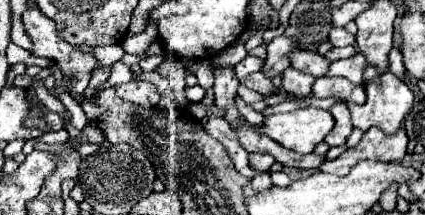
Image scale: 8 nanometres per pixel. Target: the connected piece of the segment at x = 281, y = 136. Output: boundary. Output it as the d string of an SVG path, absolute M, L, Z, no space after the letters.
M300 108L300 110L288 112L288 114L266 116L260 126L252 126L252 128L256 128L256 132L276 140L284 148L290 148L290 150L300 152L300 154L310 154L316 148L316 144L320 144L324 140L324 136L332 130L332 126L334 126L334 118L332 118L332 114L328 110Z

